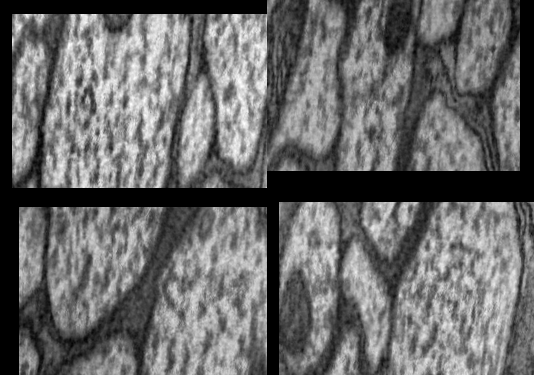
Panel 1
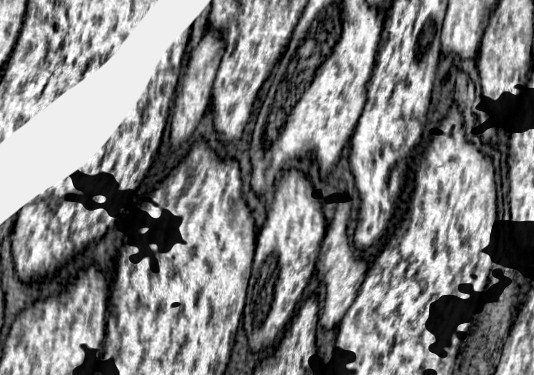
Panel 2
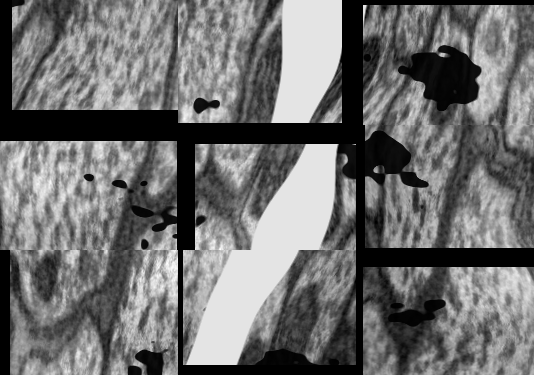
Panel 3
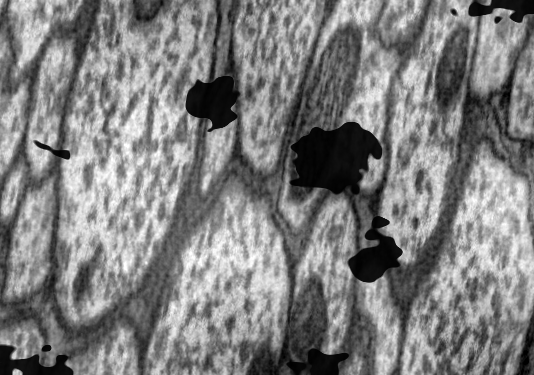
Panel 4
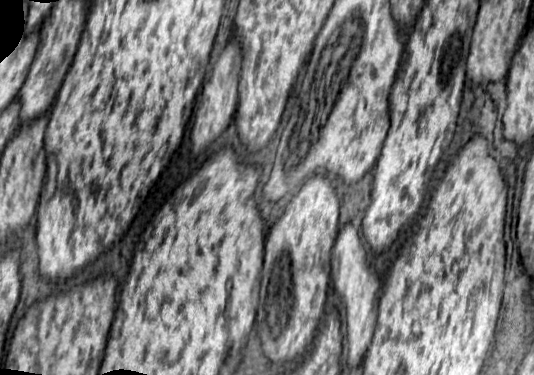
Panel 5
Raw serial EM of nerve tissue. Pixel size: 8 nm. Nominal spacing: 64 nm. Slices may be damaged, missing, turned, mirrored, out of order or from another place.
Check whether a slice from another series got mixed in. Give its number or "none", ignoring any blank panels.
none

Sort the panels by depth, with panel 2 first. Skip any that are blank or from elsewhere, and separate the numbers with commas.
2, 5, 1, 4, 3

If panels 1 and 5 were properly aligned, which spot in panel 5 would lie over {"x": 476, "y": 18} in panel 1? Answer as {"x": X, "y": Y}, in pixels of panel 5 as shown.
{"x": 528, "y": 78}

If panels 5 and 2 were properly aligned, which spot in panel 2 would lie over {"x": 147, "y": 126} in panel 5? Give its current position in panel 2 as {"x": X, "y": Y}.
{"x": 133, "y": 135}

